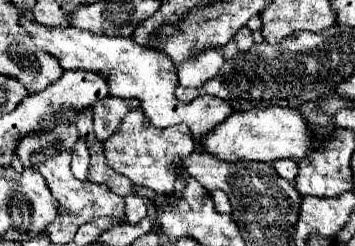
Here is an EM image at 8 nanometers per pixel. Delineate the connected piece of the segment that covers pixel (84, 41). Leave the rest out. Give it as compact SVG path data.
M20 18L20 26L28 32L38 48L56 56L64 70L90 70L106 76L110 84L110 94L118 98L136 98L150 118L150 122L158 128L168 128L174 124L186 124L194 136L202 136L210 132L224 116L232 114L232 106L216 96L200 96L192 102L180 102L174 96L176 88L176 66L162 50L144 50L138 44L132 44L130 38L110 38L110 36L92 36L80 28L46 28L38 24L34 18Z

